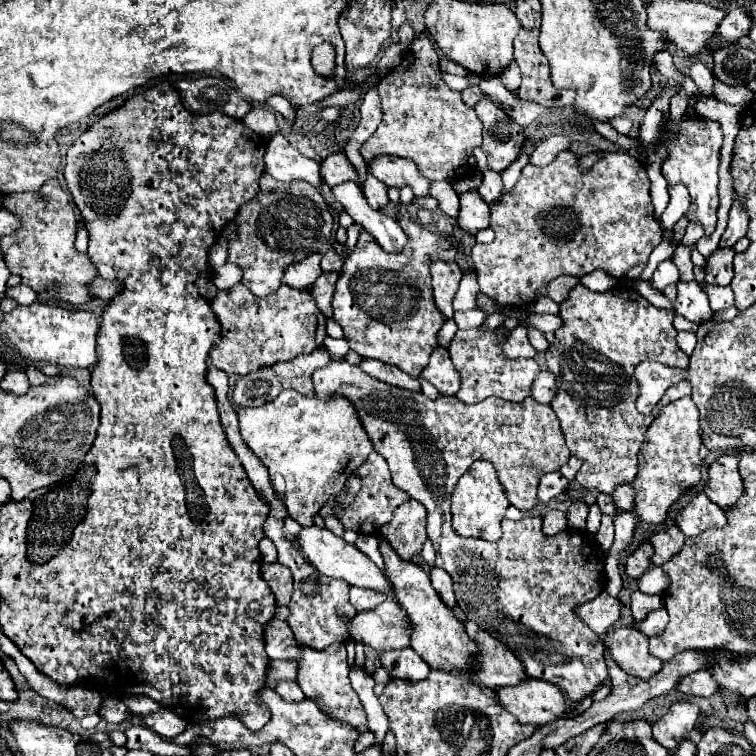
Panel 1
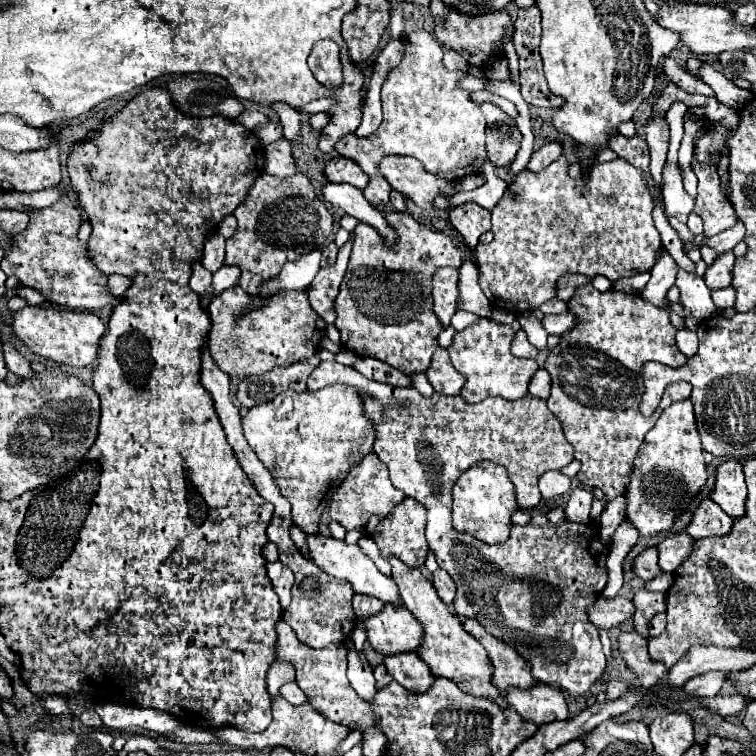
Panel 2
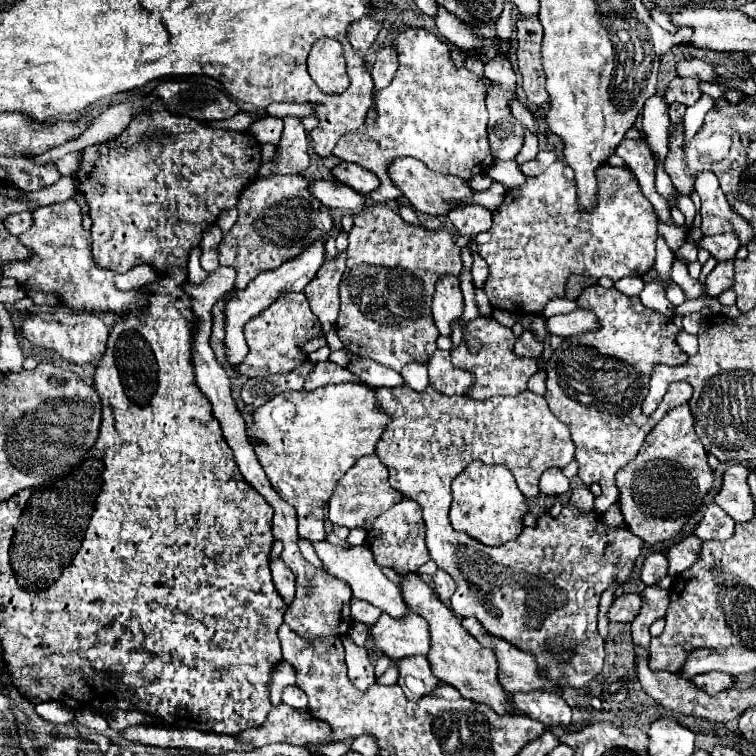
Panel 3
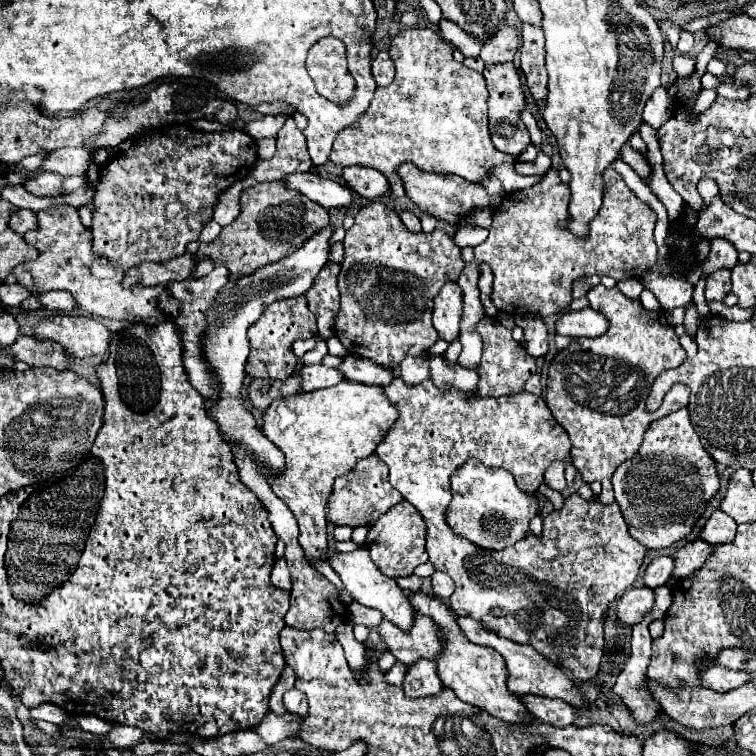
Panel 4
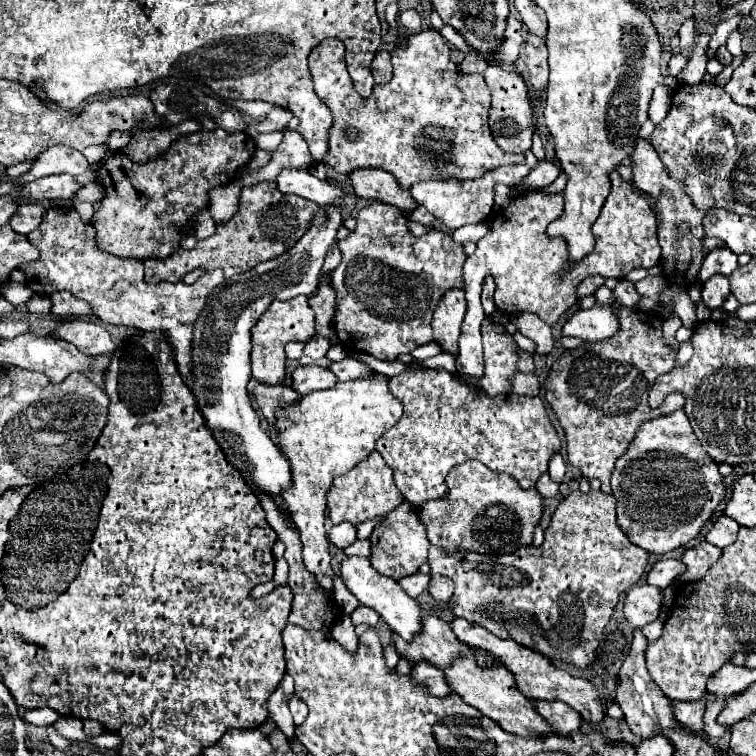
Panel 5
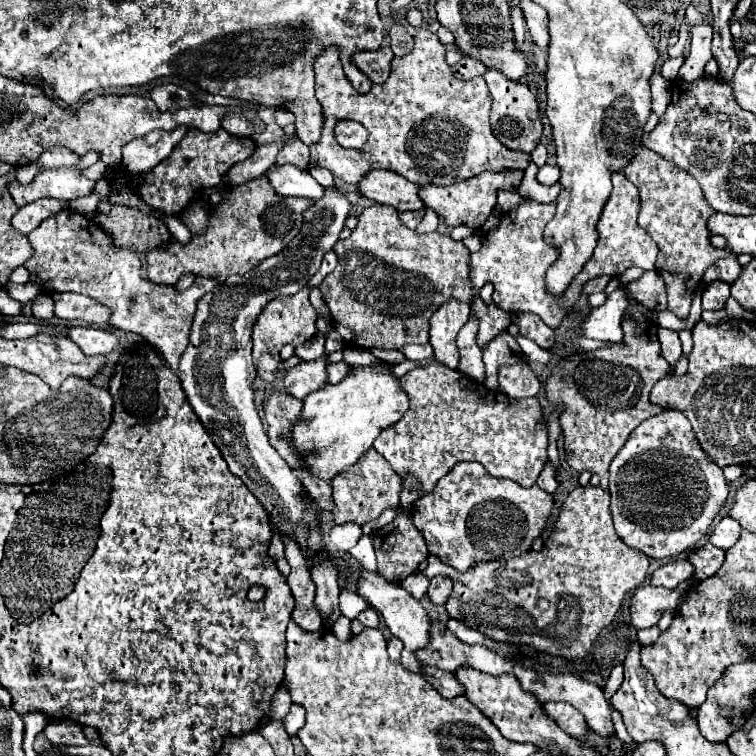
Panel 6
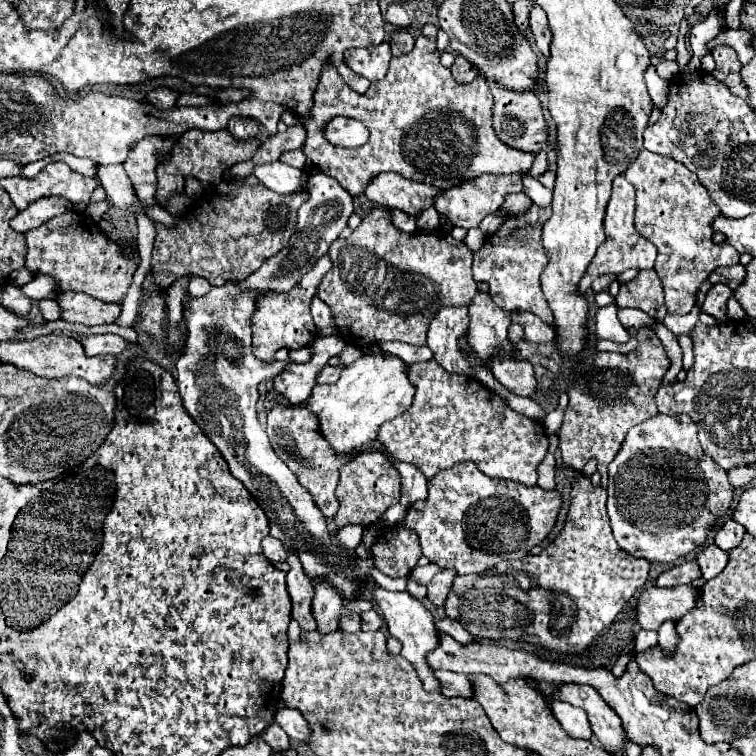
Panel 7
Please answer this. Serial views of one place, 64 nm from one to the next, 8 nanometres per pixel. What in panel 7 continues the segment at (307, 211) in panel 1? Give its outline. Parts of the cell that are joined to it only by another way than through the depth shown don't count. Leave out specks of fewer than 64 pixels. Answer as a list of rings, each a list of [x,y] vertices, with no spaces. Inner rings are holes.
[[[256,176],[246,180],[224,180],[208,188],[194,210],[196,216],[178,218],[176,228],[156,224],[152,250],[152,276],[158,288],[168,288],[180,276],[204,276],[212,286],[226,280],[244,280],[256,272],[264,260],[280,252],[296,232],[298,208],[308,194],[280,196],[266,188]]]

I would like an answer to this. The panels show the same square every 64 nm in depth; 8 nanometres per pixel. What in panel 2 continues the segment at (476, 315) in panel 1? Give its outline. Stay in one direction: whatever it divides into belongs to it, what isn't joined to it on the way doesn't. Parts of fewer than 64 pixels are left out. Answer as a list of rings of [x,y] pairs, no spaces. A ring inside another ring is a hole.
[[[459,310],[452,317],[450,325],[455,329],[455,332],[459,332],[475,323],[478,319],[479,316],[474,313]]]

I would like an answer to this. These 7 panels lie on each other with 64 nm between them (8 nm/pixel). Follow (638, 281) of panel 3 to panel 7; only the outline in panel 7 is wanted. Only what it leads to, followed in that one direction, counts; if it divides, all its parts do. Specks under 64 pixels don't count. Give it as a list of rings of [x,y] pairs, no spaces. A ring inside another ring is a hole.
[[[618,304],[604,306],[594,316],[594,336],[612,340],[612,342],[628,342],[628,330],[618,320]]]

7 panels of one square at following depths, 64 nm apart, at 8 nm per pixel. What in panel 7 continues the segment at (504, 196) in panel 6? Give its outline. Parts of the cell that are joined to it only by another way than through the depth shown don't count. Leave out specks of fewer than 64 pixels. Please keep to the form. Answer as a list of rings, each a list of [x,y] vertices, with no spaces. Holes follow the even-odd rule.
[[[508,194],[504,198],[504,204],[500,206],[500,212],[502,214],[508,214],[508,216],[514,216],[516,212],[526,212],[526,208],[532,204],[532,200],[526,196],[526,194]]]

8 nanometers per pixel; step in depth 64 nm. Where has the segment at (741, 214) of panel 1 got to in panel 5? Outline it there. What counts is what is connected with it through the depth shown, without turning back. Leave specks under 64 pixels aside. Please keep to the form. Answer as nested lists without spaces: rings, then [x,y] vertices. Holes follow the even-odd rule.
[[[714,248],[704,260],[698,280],[700,284],[704,284],[714,274],[730,276],[736,270],[736,266],[738,266],[738,256],[730,248]]]

